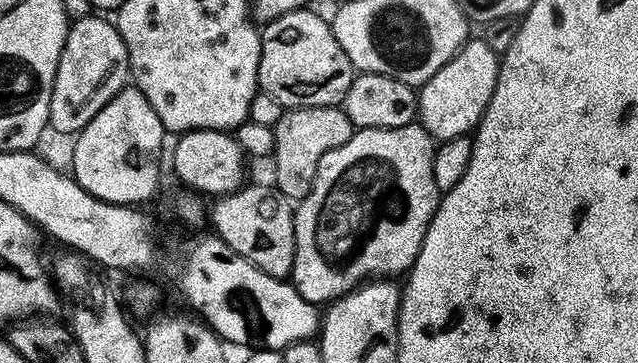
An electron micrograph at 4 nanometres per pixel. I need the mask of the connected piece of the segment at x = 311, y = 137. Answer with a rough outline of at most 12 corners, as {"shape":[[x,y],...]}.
{"shape":[[343,106],[289,107],[272,128],[277,191],[310,193],[350,141]]}

